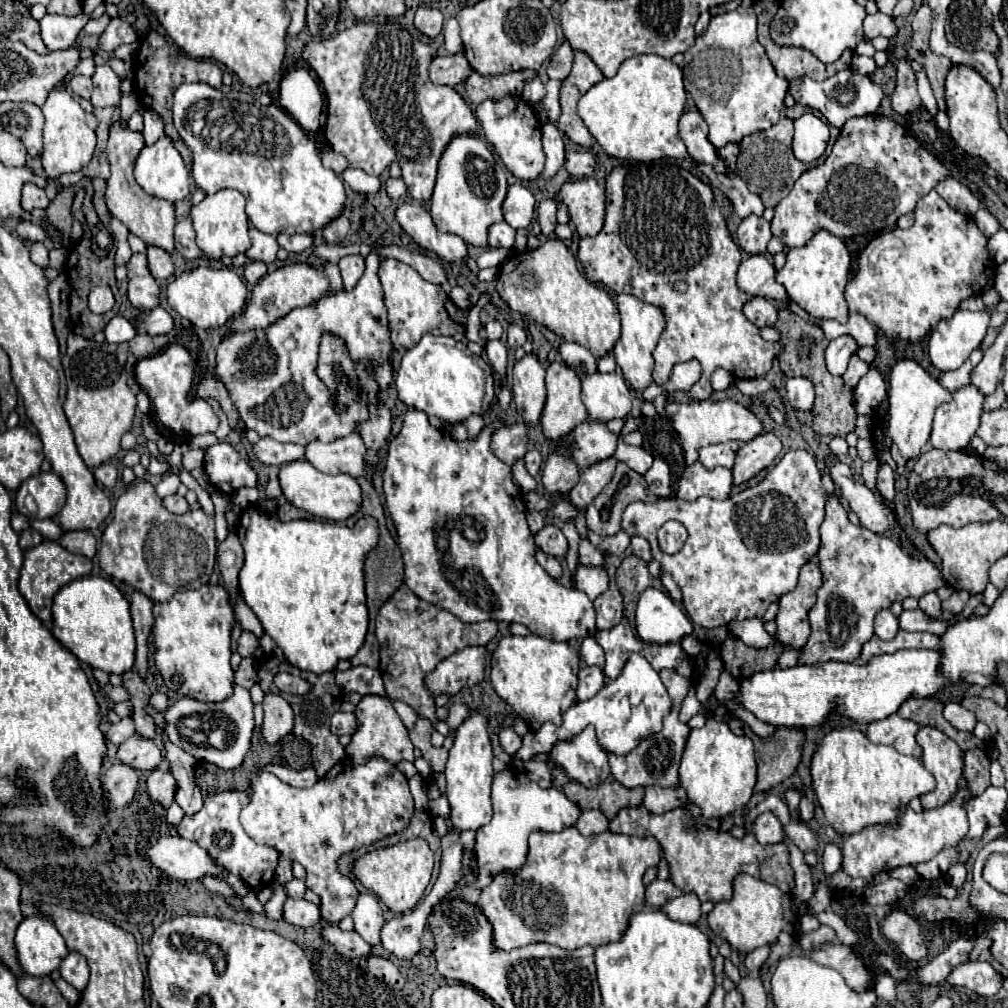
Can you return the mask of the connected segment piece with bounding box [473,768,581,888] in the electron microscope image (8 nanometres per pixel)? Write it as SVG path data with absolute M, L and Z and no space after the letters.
M507 768L505 772L497 772L493 780L493 820L477 830L475 858L479 864L479 874L473 886L485 888L491 882L493 874L505 870L519 870L525 864L527 854L527 838L533 830L541 832L561 832L573 826L581 814L579 806L565 798L565 794L557 788L541 788L533 782L525 772L517 768Z

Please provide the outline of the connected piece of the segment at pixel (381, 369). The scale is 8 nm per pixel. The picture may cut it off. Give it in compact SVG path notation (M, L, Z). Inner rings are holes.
M387 360L387 362L383 362L383 364L379 364L379 366L375 368L375 378L377 378L377 384L379 384L381 392L385 392L387 386L391 384L391 376L393 376L391 360Z

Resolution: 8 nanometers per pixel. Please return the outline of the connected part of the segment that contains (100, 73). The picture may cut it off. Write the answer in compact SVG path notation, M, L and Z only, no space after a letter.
M97 66L93 74L93 94L91 104L93 106L119 106L119 76L109 66Z

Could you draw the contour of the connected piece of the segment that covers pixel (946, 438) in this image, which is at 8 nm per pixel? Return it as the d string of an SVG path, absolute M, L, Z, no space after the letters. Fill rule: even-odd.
M973 384L953 392L953 400L949 404L941 404L935 410L933 432L929 440L931 446L953 452L965 448L979 428L983 400L985 394L981 394Z

